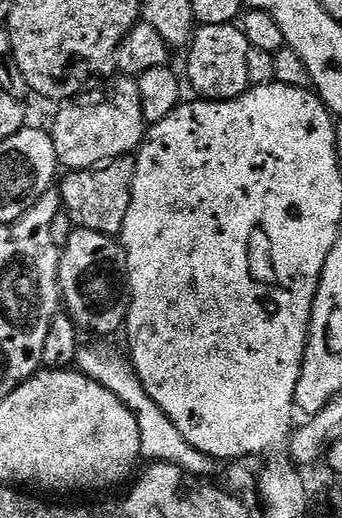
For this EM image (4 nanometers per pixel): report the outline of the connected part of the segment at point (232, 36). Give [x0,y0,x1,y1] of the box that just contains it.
[186,23,252,100]

